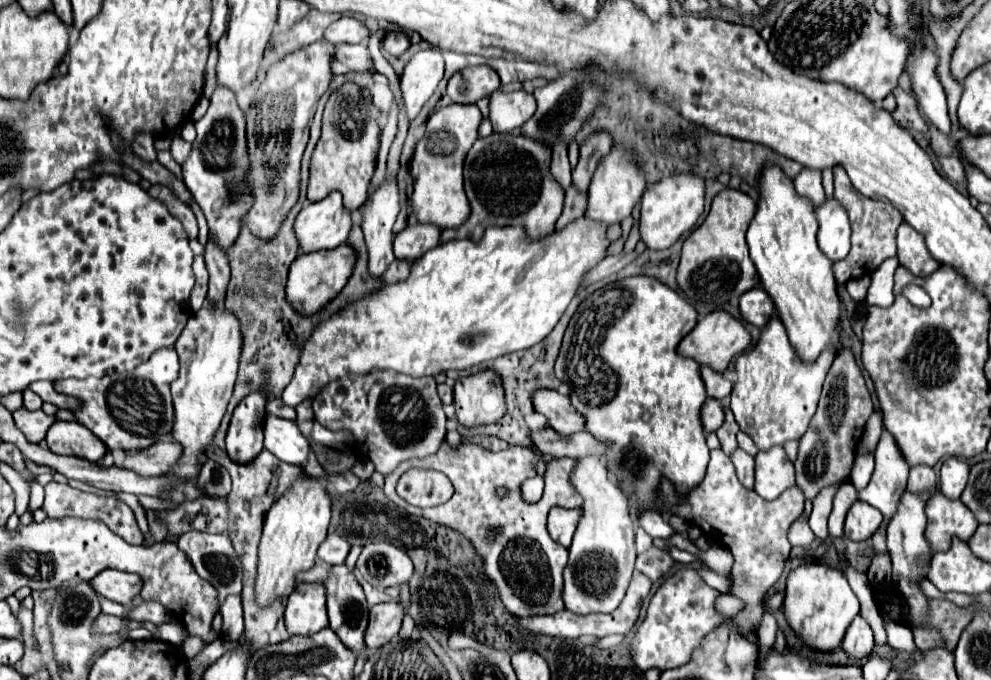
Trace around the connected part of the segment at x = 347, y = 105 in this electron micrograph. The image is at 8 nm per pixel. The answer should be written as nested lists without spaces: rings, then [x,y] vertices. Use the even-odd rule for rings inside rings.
[[[345,82],[335,90],[323,112],[321,138],[313,150],[309,166],[309,190],[307,198],[317,202],[329,192],[339,190],[343,194],[343,204],[353,212],[367,200],[367,188],[377,164],[379,150],[379,110],[373,106],[365,90],[357,88],[355,82]]]

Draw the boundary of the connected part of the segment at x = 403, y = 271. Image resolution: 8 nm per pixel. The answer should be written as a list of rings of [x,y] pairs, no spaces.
[[[393,260],[391,264],[389,264],[389,268],[385,270],[385,274],[383,274],[383,282],[399,282],[399,280],[403,280],[405,276],[409,276],[409,268],[411,268],[411,262],[407,262],[407,260]]]

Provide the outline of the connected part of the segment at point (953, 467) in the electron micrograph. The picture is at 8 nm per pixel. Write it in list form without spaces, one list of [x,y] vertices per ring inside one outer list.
[[[947,458],[941,466],[939,488],[947,498],[957,500],[967,484],[967,478],[969,478],[969,464],[959,458]]]

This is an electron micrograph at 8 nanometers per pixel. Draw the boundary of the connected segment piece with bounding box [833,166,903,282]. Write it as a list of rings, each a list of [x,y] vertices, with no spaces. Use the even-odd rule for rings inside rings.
[[[839,166],[833,168],[835,174],[835,200],[847,210],[849,220],[851,220],[851,252],[843,262],[835,262],[833,264],[833,272],[837,282],[847,282],[851,278],[861,278],[861,276],[869,276],[875,272],[875,268],[897,254],[895,248],[895,232],[899,228],[899,224],[903,222],[903,216],[899,216],[899,210],[893,204],[887,202],[877,202],[871,200],[867,196],[863,196],[861,192],[857,192],[847,176],[847,172]]]

